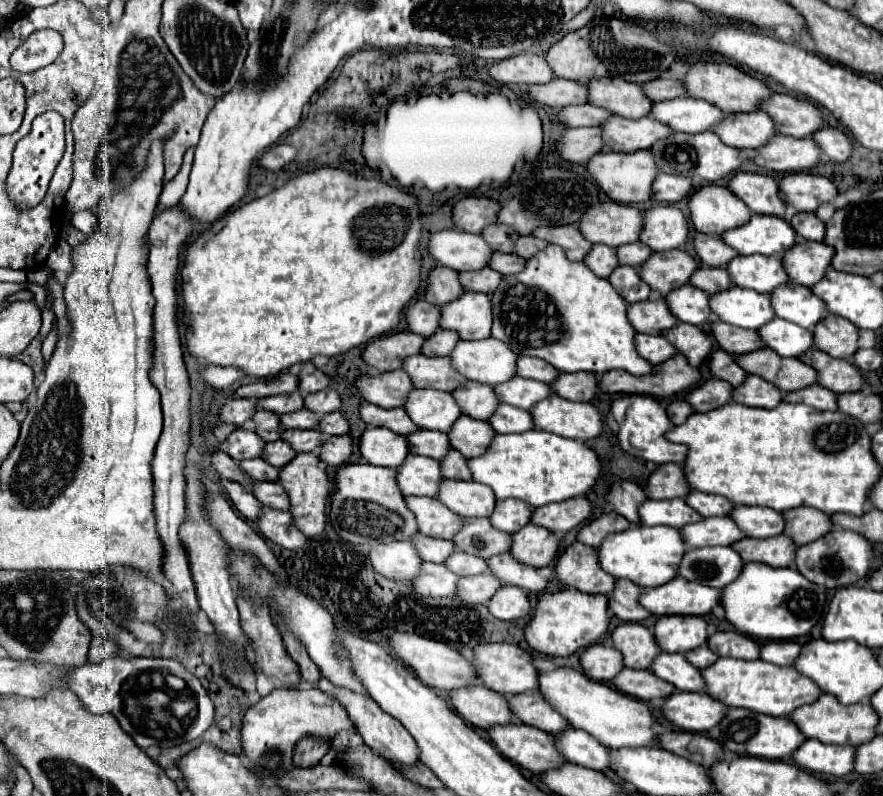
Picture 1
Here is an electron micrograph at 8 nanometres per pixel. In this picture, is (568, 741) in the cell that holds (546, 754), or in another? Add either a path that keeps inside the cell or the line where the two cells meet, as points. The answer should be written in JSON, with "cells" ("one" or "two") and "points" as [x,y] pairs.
{"cells":"two","points":[[554,735],[555,746],[558,748],[558,751],[561,751],[562,755],[565,756],[567,762]]}

